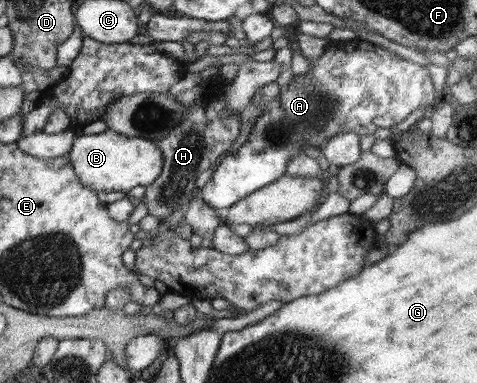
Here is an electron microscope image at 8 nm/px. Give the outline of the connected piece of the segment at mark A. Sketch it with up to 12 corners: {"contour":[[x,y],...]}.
{"contour":[[330,41],[200,189],[230,208],[305,146],[435,105],[427,68]]}

